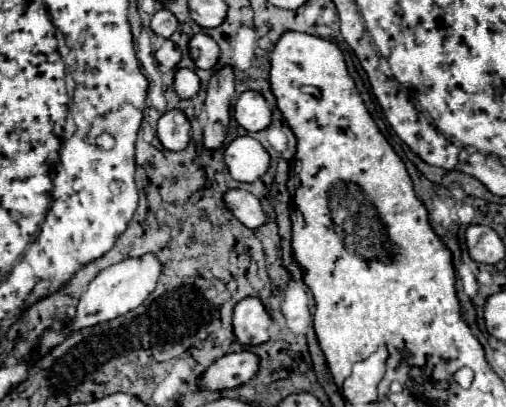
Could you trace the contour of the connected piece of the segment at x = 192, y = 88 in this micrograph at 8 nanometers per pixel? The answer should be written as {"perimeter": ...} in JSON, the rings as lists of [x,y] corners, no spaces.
{"perimeter":[[[179,69],[175,73],[175,91],[181,99],[191,99],[199,91],[199,77],[191,69]]]}

